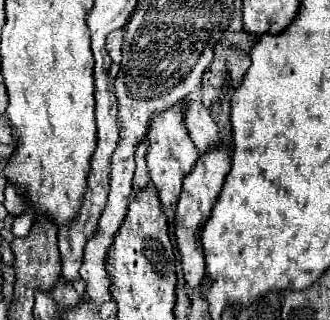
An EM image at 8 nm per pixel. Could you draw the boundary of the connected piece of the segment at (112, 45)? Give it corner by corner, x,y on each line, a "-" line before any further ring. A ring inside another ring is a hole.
121,30
111,32
107,36
107,52
109,52
109,56
115,64
121,62
121,42
123,42
123,32

